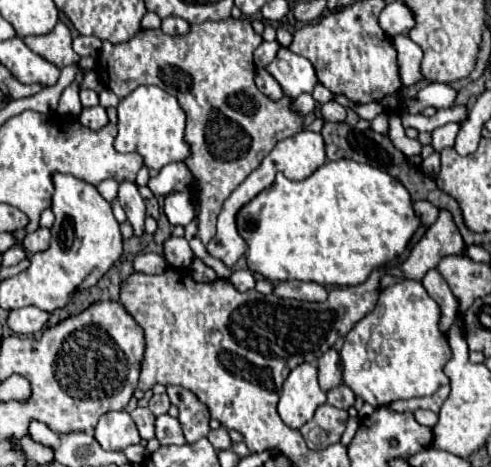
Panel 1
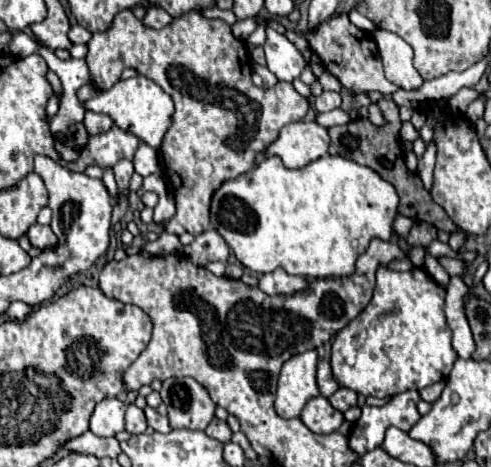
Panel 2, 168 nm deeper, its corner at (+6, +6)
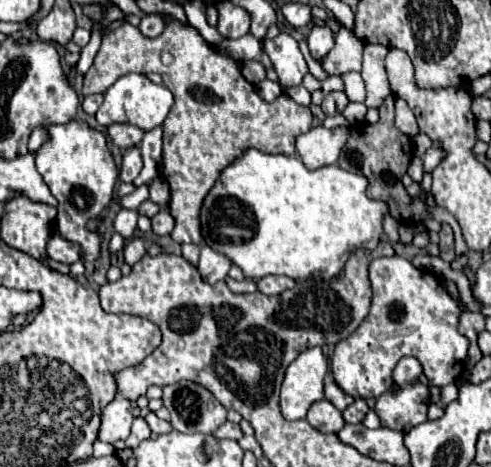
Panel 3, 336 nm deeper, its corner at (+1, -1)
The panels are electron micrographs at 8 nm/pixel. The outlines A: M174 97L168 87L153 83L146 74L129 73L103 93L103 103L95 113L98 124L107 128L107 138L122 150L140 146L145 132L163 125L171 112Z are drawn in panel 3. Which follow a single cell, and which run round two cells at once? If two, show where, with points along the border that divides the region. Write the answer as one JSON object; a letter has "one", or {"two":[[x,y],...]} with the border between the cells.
{"A":{"two":[[106,127],[113,123],[130,123],[136,124],[144,132]]}}

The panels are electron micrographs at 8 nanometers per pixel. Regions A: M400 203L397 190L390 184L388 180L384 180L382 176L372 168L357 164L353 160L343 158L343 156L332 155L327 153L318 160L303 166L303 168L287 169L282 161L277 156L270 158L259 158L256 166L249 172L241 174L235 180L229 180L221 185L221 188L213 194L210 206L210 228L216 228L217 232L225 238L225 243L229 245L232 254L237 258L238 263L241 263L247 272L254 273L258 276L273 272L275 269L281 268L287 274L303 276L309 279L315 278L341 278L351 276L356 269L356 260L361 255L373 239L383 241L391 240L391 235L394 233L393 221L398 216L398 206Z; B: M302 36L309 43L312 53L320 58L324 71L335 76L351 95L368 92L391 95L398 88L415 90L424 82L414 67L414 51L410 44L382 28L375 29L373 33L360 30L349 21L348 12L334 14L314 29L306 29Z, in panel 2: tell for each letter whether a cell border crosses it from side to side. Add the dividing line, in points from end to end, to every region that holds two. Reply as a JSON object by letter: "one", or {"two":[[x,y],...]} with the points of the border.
{"A":"one","B":{"two":[[372,33],[383,72],[398,87]]}}

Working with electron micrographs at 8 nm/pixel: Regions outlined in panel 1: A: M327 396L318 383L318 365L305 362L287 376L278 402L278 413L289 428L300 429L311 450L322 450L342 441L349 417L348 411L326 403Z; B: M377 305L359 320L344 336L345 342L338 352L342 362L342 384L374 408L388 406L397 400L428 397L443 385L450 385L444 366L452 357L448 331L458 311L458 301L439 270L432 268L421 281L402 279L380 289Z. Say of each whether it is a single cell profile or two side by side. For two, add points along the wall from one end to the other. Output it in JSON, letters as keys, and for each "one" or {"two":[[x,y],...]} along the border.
{"A":{"two":[[326,403],[322,403],[299,428]]},"B":{"two":[[421,281],[420,283],[428,295],[439,306],[439,327],[446,334]]}}

